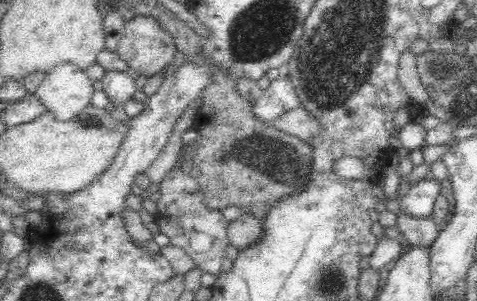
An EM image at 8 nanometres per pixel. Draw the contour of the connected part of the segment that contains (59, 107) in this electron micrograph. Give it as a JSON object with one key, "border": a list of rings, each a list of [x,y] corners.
{"border":[[[61,63],[46,74],[34,95],[55,120],[67,122],[90,104],[94,82],[85,71]]]}

